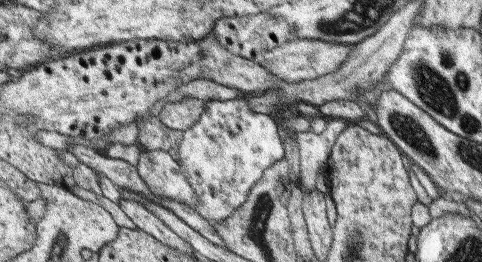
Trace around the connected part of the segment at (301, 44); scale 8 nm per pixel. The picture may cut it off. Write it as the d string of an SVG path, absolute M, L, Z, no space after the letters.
M292 38L272 50L260 53L262 61L260 67L276 75L278 79L287 83L298 83L303 80L312 80L318 76L324 76L326 73L332 73L344 60L348 58L351 44L330 43L320 39Z

